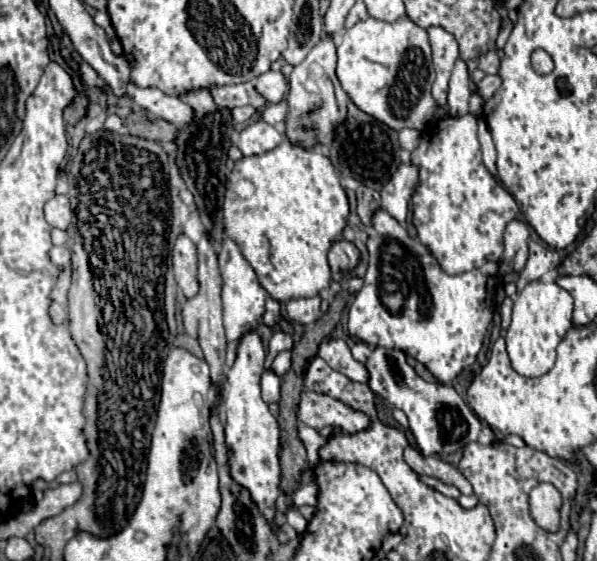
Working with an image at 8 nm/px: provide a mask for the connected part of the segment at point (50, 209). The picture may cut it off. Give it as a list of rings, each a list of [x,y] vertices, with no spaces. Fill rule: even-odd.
[[[54,195],[44,207],[44,215],[46,215],[46,221],[52,227],[66,229],[74,219],[74,211],[72,211],[72,205],[70,205],[70,199],[66,195]]]

